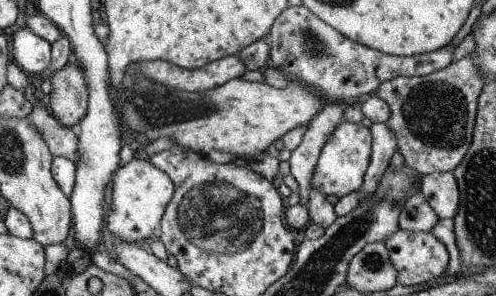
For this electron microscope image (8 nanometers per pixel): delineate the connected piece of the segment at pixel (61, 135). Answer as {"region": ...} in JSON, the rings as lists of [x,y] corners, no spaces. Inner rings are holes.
{"region":[[[31,99],[33,102],[27,121],[39,131],[41,139],[45,141],[47,149],[53,158],[59,156],[67,161],[71,161],[73,165],[77,165],[79,157],[77,157],[77,147],[79,147],[79,139],[67,127],[61,127],[59,123],[51,115],[47,114],[45,107],[41,107],[38,101]]]}

